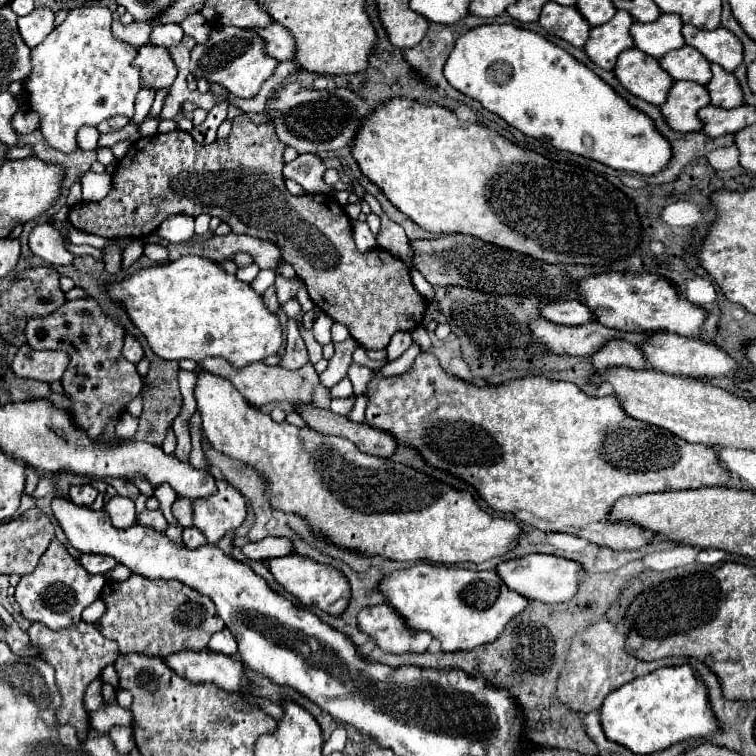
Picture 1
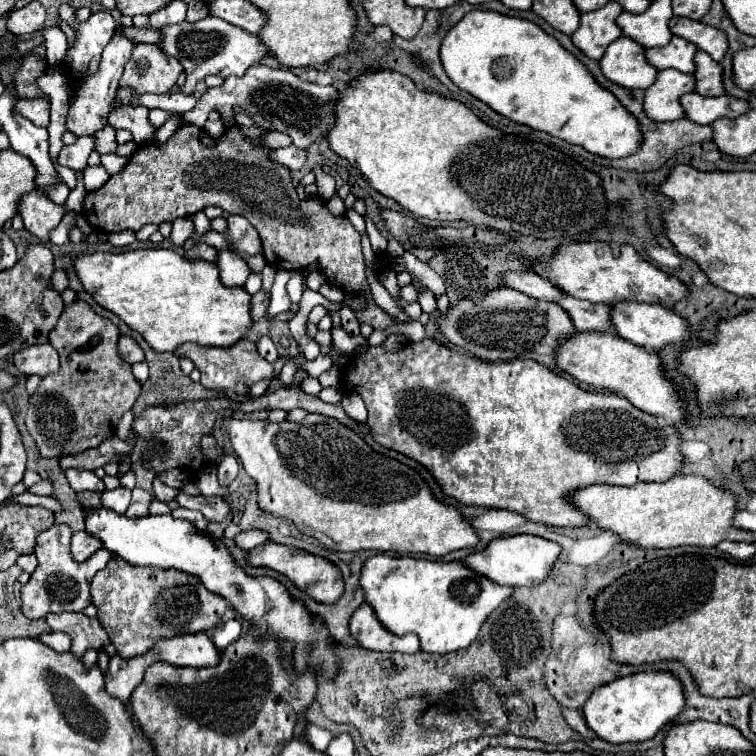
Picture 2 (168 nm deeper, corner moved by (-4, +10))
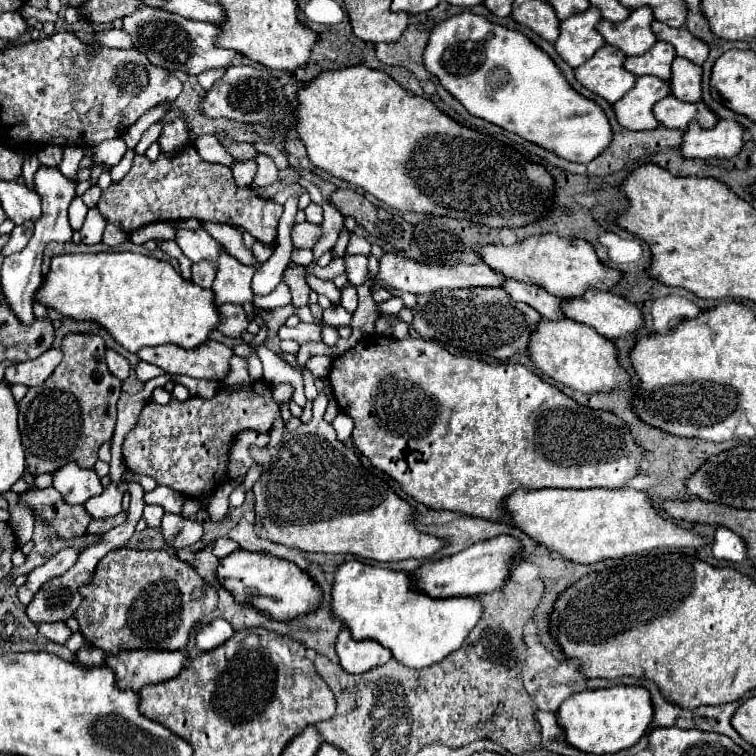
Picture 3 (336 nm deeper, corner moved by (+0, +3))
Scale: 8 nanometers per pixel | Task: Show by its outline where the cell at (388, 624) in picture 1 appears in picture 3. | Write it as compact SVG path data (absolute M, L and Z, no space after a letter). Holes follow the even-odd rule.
M342 628L338 634L336 654L340 658L340 666L350 674L362 674L392 660L392 652L374 640L352 640L352 636L348 636L348 628Z

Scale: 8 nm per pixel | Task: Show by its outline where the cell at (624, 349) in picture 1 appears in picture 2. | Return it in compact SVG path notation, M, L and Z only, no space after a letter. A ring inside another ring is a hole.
M568 295L560 297L560 301L556 301L556 303L570 315L570 319L578 331L610 331L610 333L616 333L612 329L612 323L610 323L610 307L608 305L582 301L582 299L574 299Z

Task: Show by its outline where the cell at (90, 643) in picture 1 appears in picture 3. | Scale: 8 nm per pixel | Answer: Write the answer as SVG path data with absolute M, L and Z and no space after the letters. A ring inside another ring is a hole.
M50 622L50 624L40 624L38 626L40 632L48 638L48 640L54 640L54 642L62 642L62 640L68 640L72 636L70 628L64 624L64 622Z

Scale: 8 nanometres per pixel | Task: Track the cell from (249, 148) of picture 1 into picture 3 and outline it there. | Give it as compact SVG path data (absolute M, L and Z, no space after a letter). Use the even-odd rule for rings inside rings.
M194 144L184 146L172 156L160 154L154 162L146 156L136 156L130 172L102 192L98 210L108 222L118 222L124 232L134 232L150 222L196 218L202 222L224 222L242 228L264 244L276 244L278 220L282 216L280 204L260 196L252 186L236 186L230 168L202 160Z

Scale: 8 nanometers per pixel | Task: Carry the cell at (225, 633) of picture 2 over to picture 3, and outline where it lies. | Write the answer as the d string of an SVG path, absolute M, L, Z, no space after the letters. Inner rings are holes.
M216 618L208 624L202 624L202 628L196 634L196 644L202 652L208 652L212 648L218 648L226 640L230 640L232 636L234 636L234 628L226 620Z

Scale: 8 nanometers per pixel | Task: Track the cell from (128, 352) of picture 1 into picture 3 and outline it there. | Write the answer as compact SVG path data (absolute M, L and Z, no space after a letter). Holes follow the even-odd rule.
M108 350L106 352L106 362L108 362L108 368L110 368L110 372L116 376L116 378L120 378L120 380L124 380L124 378L128 378L128 374L130 374L130 362L124 358L124 356L120 356L118 352L114 352L114 350Z

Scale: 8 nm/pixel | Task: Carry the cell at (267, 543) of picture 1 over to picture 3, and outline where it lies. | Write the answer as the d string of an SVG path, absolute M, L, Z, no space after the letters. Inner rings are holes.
M218 538L216 542L214 542L214 548L212 548L212 554L216 556L216 558L224 558L224 556L228 556L228 554L232 554L232 552L236 552L240 546L234 542L234 540L226 540L226 538Z

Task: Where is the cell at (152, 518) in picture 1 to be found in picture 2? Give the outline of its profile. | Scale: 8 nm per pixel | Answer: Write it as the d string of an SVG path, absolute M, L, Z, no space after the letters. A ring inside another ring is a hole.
M132 489L132 503L126 511L126 517L144 517L148 515L148 505L150 505L150 495L144 489Z

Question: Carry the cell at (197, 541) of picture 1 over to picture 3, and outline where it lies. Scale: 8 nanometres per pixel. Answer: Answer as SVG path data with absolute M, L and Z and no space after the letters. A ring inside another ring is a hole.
M164 514L162 522L160 522L162 534L168 540L172 540L172 544L176 542L176 548L186 548L194 542L198 542L202 538L202 526L192 520L192 518L182 518L178 514Z

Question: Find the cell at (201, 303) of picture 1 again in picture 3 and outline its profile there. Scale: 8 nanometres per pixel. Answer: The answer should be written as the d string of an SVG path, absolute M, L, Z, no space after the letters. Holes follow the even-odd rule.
M134 252L56 256L36 300L56 308L64 316L98 322L130 352L162 344L194 350L210 338L210 332L218 328L222 318L212 290L184 280L166 260Z

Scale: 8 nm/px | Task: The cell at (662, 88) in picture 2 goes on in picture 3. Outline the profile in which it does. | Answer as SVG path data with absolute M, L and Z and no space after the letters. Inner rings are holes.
M656 76L636 78L634 88L614 104L618 122L630 130L652 130L658 128L652 108L658 100L670 94L670 82L664 82Z

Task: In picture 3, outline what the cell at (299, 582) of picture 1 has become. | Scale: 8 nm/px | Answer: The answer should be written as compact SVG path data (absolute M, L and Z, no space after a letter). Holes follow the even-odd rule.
M236 550L220 560L216 576L220 584L234 594L236 600L250 602L260 612L266 612L272 618L284 622L312 612L312 608L316 608L316 604L322 600L322 588L312 584L312 576L308 572L300 570L290 560L280 560L276 556L268 556L266 552Z

